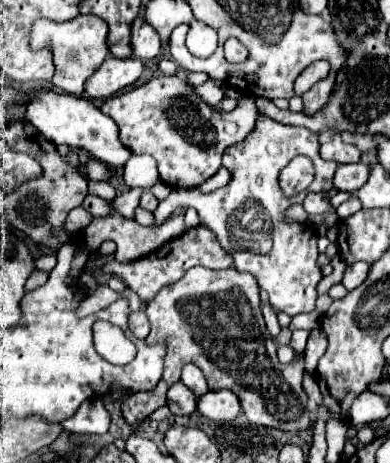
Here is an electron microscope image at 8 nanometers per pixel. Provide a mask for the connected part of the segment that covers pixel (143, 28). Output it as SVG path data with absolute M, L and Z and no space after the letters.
M141 18L131 24L131 48L133 56L141 60L151 60L161 50L161 40L157 40L157 32L153 32L153 28L149 28Z

